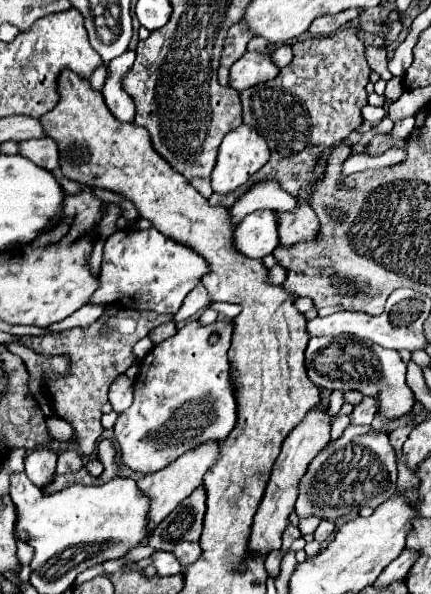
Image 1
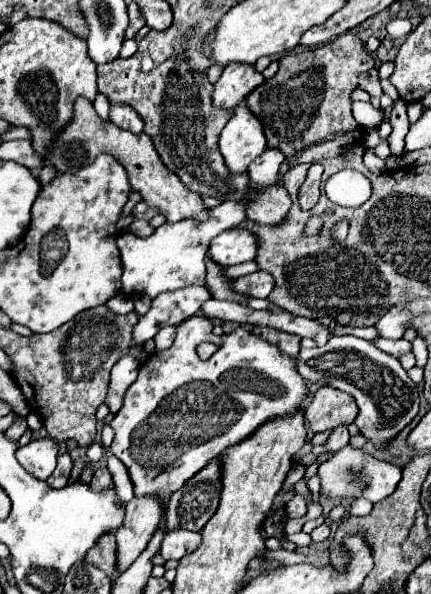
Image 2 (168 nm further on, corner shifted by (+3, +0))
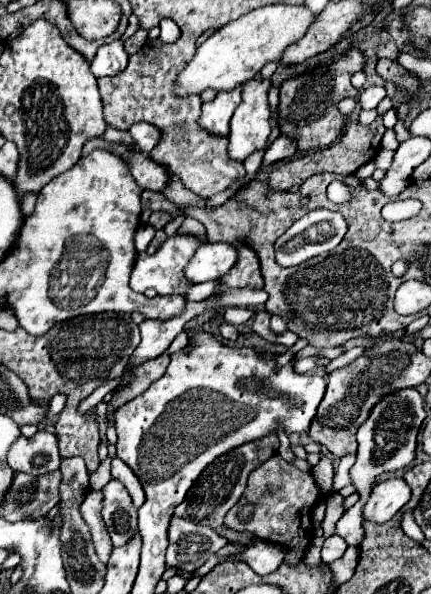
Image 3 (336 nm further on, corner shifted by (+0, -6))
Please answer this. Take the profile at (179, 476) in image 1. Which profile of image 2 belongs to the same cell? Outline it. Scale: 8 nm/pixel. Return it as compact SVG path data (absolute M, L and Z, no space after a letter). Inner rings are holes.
M133 497L127 503L125 523L117 529L117 573L123 573L147 547L165 515L163 497Z

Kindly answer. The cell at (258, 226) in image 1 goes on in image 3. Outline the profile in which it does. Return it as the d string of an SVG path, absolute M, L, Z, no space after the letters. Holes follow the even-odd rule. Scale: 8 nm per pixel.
M204 243L192 255L184 275L186 279L190 279L190 285L216 281L222 275L226 275L226 271L230 271L236 259L238 259L238 251L230 243Z

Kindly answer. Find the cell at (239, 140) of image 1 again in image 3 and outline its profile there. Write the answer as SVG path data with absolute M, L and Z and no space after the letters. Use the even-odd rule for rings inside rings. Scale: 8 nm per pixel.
M254 77L242 87L242 103L232 115L228 135L228 153L236 161L244 161L250 153L266 145L270 135L270 85L272 79Z

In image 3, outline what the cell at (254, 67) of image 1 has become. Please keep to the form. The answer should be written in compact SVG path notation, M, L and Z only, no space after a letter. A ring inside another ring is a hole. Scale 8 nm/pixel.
M242 85L232 91L220 93L220 95L216 95L214 101L202 105L202 115L200 115L198 123L208 135L228 135L234 107L238 107L238 103L240 103L240 93L242 93L240 89L242 89Z

